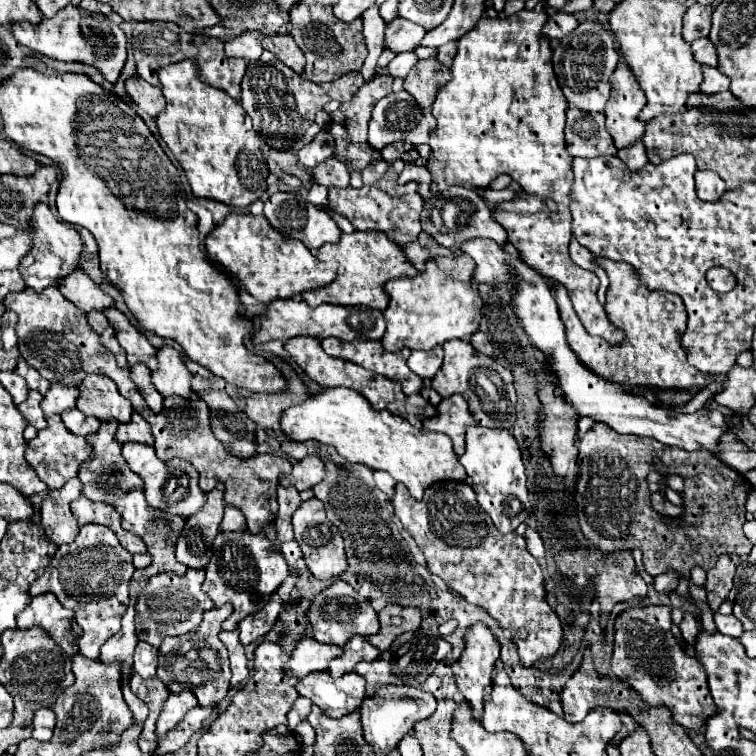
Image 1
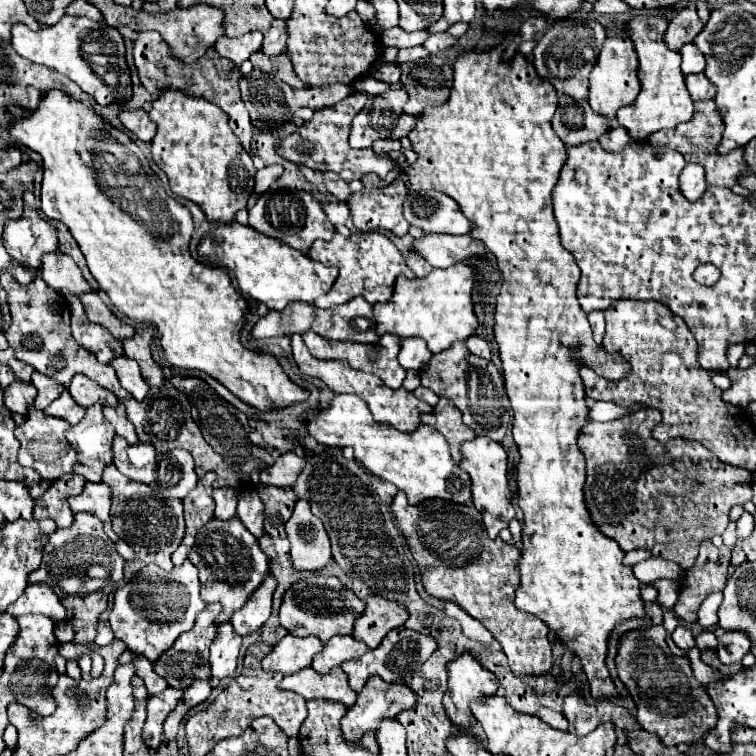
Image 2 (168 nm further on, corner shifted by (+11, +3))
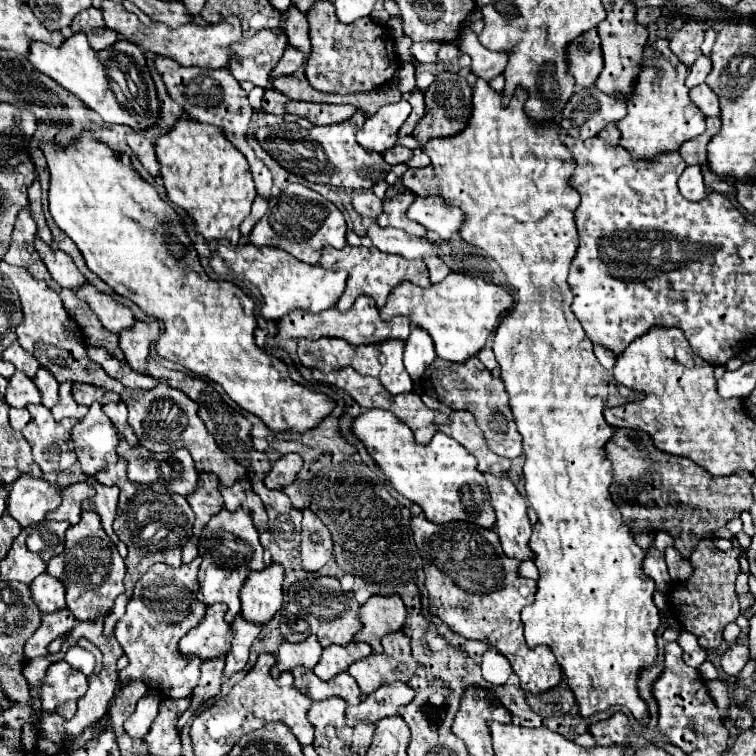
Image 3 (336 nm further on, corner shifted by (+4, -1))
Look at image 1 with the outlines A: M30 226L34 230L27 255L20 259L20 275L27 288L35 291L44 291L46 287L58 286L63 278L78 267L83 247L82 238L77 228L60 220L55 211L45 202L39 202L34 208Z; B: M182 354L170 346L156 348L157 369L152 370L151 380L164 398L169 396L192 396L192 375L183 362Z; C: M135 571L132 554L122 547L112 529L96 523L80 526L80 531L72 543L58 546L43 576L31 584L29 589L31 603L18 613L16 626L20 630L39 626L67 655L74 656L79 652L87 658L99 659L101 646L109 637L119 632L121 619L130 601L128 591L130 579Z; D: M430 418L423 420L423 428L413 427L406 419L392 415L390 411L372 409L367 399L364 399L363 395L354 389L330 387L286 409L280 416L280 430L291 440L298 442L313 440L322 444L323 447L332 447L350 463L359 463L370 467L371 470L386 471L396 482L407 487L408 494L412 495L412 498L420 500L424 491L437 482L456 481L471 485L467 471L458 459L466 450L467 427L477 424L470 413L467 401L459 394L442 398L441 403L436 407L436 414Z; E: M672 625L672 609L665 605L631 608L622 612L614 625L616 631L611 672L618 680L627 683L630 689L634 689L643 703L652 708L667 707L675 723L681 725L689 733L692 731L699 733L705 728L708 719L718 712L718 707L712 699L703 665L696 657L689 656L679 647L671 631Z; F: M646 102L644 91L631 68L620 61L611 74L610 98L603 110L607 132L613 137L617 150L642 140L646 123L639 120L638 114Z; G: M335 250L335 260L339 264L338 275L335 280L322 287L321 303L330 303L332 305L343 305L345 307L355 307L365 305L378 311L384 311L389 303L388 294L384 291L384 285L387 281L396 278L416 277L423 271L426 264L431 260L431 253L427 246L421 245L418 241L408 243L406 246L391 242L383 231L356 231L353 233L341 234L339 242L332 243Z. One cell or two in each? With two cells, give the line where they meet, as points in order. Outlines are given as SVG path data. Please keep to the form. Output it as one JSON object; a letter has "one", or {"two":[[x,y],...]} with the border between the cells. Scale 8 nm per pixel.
{"A":"one","B":"one","C":{"two":[[32,597],[49,591],[73,612],[73,618],[82,631],[77,642],[78,651]]},"D":{"two":[[423,428],[443,432],[450,439],[454,452],[458,456]]},"E":"one","F":"one","G":{"two":[[404,246],[403,252],[419,271]]}}

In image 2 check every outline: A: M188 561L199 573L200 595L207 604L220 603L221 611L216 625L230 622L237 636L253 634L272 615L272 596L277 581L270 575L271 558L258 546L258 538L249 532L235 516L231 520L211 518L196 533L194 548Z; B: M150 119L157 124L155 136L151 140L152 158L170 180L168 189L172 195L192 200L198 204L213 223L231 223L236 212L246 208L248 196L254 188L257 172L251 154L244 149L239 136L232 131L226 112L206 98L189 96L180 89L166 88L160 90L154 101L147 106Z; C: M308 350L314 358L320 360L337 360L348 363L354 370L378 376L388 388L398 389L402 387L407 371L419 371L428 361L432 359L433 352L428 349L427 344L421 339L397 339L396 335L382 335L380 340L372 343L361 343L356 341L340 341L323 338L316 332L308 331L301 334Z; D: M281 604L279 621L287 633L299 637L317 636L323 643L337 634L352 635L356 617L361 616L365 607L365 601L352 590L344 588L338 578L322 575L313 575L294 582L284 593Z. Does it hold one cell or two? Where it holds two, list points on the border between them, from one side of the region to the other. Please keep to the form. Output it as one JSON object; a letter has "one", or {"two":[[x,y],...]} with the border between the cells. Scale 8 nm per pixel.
{"A":{"two":[[269,575],[256,588],[249,600],[231,616],[230,621]]},"B":"one","C":{"two":[[401,341],[396,359],[399,365],[406,371]]},"D":"one"}

